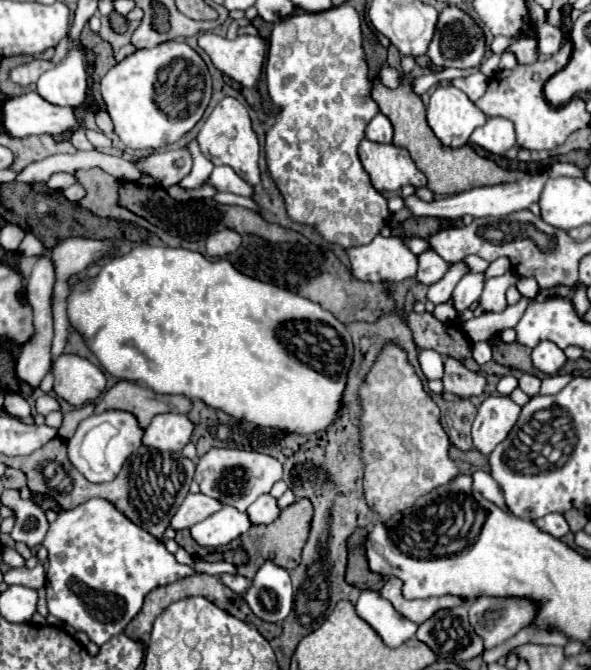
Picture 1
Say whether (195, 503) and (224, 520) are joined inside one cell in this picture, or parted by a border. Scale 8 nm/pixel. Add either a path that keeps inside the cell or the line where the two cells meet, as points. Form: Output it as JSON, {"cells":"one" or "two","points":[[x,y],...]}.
{"cells":"two","points":[[189,529],[198,522],[208,518],[208,516],[219,512],[225,505]]}

